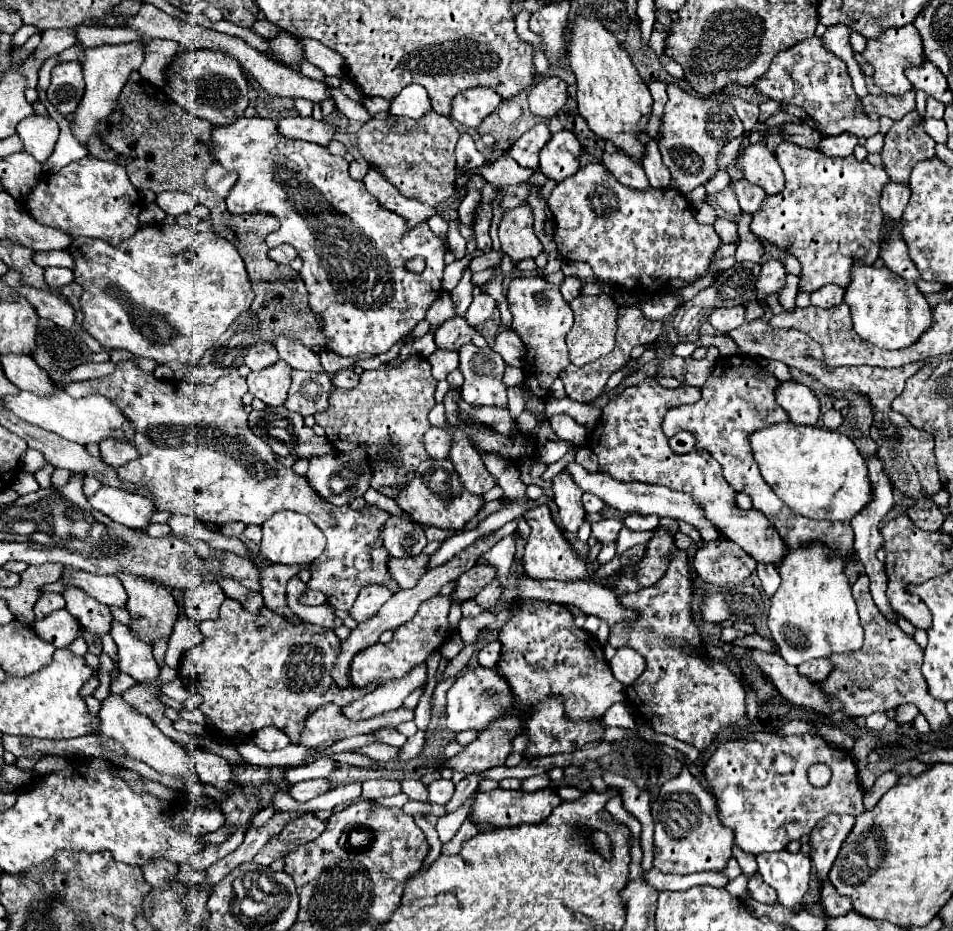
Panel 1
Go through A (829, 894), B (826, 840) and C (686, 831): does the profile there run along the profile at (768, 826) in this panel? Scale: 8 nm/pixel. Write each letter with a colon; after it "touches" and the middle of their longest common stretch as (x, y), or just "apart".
A: apart
B: touches (829, 814)
C: touches (718, 816)

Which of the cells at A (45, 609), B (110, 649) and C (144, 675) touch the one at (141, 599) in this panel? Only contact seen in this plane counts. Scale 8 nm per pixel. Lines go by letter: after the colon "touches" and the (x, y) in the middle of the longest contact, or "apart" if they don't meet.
A: apart
B: apart
C: touches (138, 638)

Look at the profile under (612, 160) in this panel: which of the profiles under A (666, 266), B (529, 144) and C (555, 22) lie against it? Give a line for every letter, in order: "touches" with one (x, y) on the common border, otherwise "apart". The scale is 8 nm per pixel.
A: touches (619, 181)
B: apart
C: apart

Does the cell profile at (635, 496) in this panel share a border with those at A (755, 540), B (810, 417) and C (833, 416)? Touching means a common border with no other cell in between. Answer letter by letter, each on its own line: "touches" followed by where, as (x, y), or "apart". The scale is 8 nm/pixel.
A: touches (682, 493)
B: apart
C: apart

